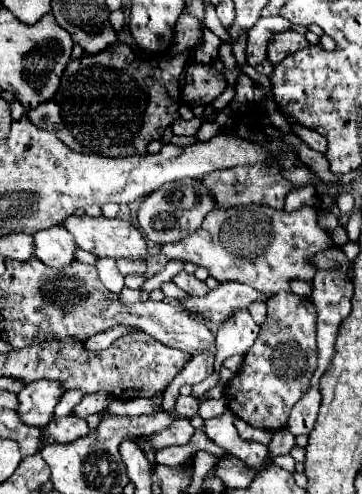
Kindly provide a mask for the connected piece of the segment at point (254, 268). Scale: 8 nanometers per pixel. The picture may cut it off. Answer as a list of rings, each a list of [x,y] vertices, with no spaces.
[[[250,203],[210,211],[198,231],[180,241],[164,243],[160,251],[168,259],[194,263],[208,269],[210,277],[218,279],[220,283],[236,281],[258,291],[280,293],[292,291],[290,281],[294,279],[310,283],[318,271],[312,257],[330,247],[334,247],[334,241],[330,233],[318,225],[316,207],[304,205],[296,211],[286,211],[274,209],[266,203]]]

